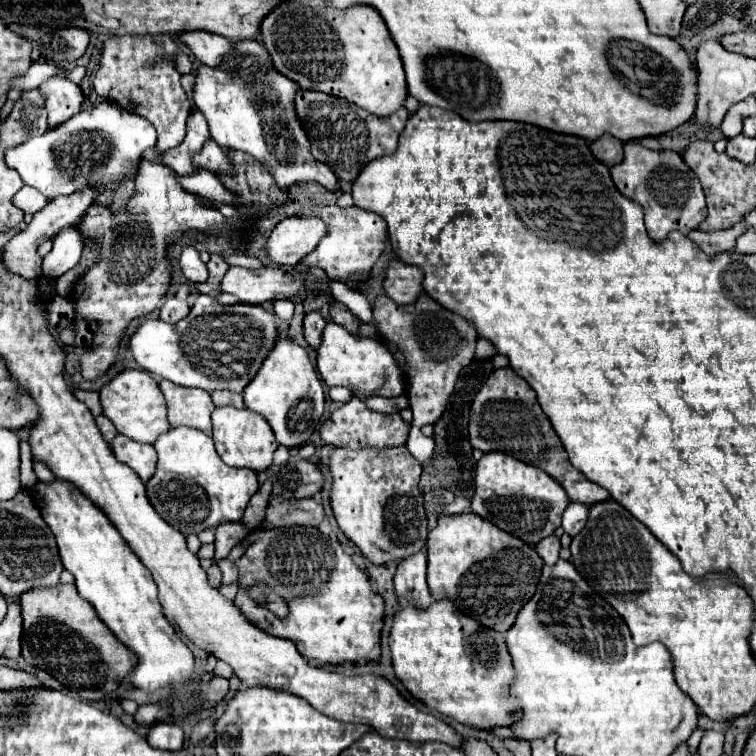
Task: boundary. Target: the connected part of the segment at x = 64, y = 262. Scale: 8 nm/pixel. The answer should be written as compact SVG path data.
M62 228L54 238L52 252L42 262L42 274L48 278L60 278L72 270L82 256L82 236L72 228Z

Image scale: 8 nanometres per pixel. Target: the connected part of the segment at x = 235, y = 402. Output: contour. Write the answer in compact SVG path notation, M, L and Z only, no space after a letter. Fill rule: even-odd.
M216 390L212 392L212 400L216 406L234 406L234 408L244 408L242 394L228 392L228 390Z

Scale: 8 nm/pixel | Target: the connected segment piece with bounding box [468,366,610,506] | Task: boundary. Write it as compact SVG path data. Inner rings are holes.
M510 366L494 370L486 380L486 384L480 388L480 392L474 396L470 408L468 434L470 434L470 444L482 452L504 452L548 472L564 486L572 502L582 502L590 506L610 498L608 490L590 482L580 470L576 470L570 464L558 434L554 432L540 404L536 402L536 392Z

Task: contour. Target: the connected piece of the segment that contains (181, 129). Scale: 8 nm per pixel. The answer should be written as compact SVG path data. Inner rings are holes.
M152 34L112 36L104 42L100 70L94 76L94 90L98 96L112 100L132 114L150 120L158 132L156 148L160 152L178 146L186 134L186 118L190 114L190 100L180 84L180 72L166 60L172 54L156 54L158 46Z

